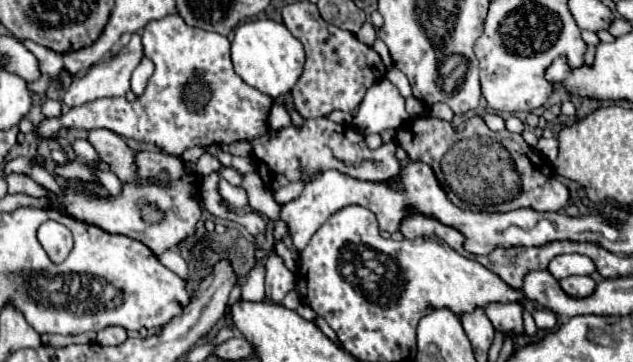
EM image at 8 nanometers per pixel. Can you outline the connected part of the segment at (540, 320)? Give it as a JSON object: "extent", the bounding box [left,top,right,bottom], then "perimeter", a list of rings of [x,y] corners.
{"extent":[532,309,557,332],"perimeter":[[[535,309],[532,314],[537,328],[543,332],[554,330],[557,325],[556,315],[552,312],[542,311],[544,310]]]}

